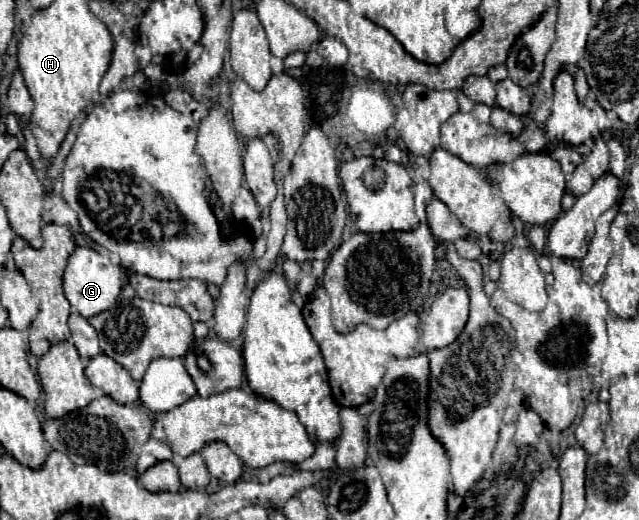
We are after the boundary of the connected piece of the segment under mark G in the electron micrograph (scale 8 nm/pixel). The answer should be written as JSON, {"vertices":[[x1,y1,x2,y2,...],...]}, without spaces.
{"vertices":[[77,246,75,252,71,254,71,258,67,262,67,268,65,268,65,274,63,274,63,294,69,300,71,308,75,312,79,312,83,318,89,320,95,314,99,314,103,310,109,310,115,304,119,292,121,292,119,272,109,262,109,258,99,254,97,250]]}

